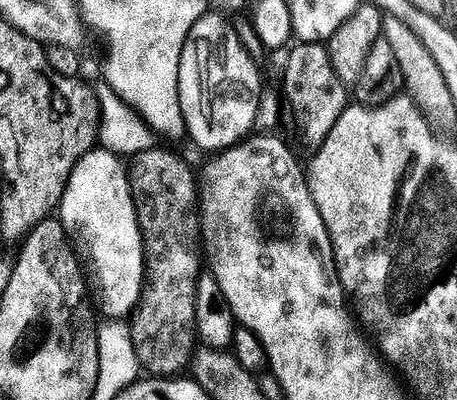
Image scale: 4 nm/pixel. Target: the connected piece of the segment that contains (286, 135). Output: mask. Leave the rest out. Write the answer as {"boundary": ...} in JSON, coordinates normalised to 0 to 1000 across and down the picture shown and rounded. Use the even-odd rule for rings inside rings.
{"boundary":[[[656,108],[630,143],[613,193],[613,245],[595,263],[595,295],[575,330],[626,368],[626,385],[648,410],[681,398],[764,260],[764,225],[746,210],[726,168],[718,125],[700,108]]]}

